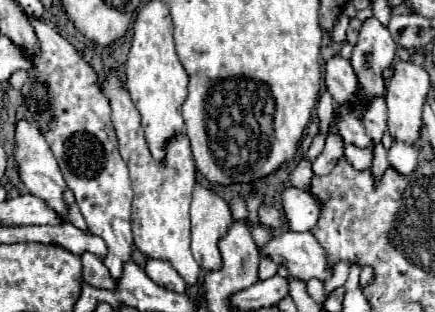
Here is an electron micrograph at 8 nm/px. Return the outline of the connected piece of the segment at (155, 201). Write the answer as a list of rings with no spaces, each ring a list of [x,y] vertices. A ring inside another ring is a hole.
[[[114,70],[102,90],[112,106],[112,124],[118,136],[120,154],[130,170],[130,182],[134,190],[132,198],[132,234],[134,246],[154,260],[164,260],[174,266],[174,270],[184,278],[186,286],[196,286],[200,282],[200,266],[190,252],[190,200],[192,200],[192,186],[196,184],[196,166],[190,152],[190,140],[180,134],[172,138],[168,144],[166,164],[158,164],[148,144],[144,142],[144,130],[140,126],[140,114],[132,106],[132,100],[122,86],[120,74]]]

